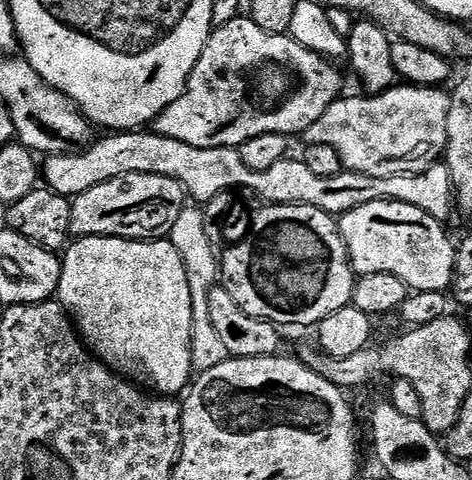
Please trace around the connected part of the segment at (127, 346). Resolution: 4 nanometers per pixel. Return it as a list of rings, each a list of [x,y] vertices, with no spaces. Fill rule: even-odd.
[[[88,237],[87,239],[75,238],[67,246],[61,256],[62,277],[58,286],[57,302],[62,304],[66,314],[70,316],[81,340],[87,348],[101,362],[116,375],[153,393],[158,397],[178,397],[191,386],[192,376],[195,374],[194,357],[192,355],[192,343],[194,341],[194,306],[192,305],[192,293],[188,285],[188,273],[184,269],[184,261],[180,253],[173,247],[169,238],[163,237],[153,241],[144,239],[105,239],[104,237]]]

